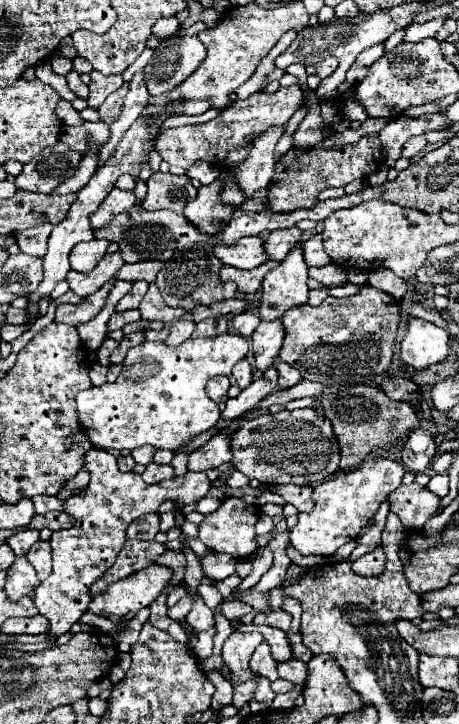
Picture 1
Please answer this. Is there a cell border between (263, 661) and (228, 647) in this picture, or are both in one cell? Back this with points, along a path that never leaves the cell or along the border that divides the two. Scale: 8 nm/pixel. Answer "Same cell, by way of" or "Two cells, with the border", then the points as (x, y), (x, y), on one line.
Two cells, with the border (253, 675), (248, 663), (257, 646), (264, 641)

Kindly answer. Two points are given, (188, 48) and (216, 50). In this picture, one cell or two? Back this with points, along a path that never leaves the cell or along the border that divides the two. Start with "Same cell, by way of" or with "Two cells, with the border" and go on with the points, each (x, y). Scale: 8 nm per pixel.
Two cells, with the border (150, 96), (160, 96), (172, 90), (175, 86), (180, 86), (203, 63), (203, 60), (207, 57), (207, 49), (203, 42), (199, 40), (198, 35)

